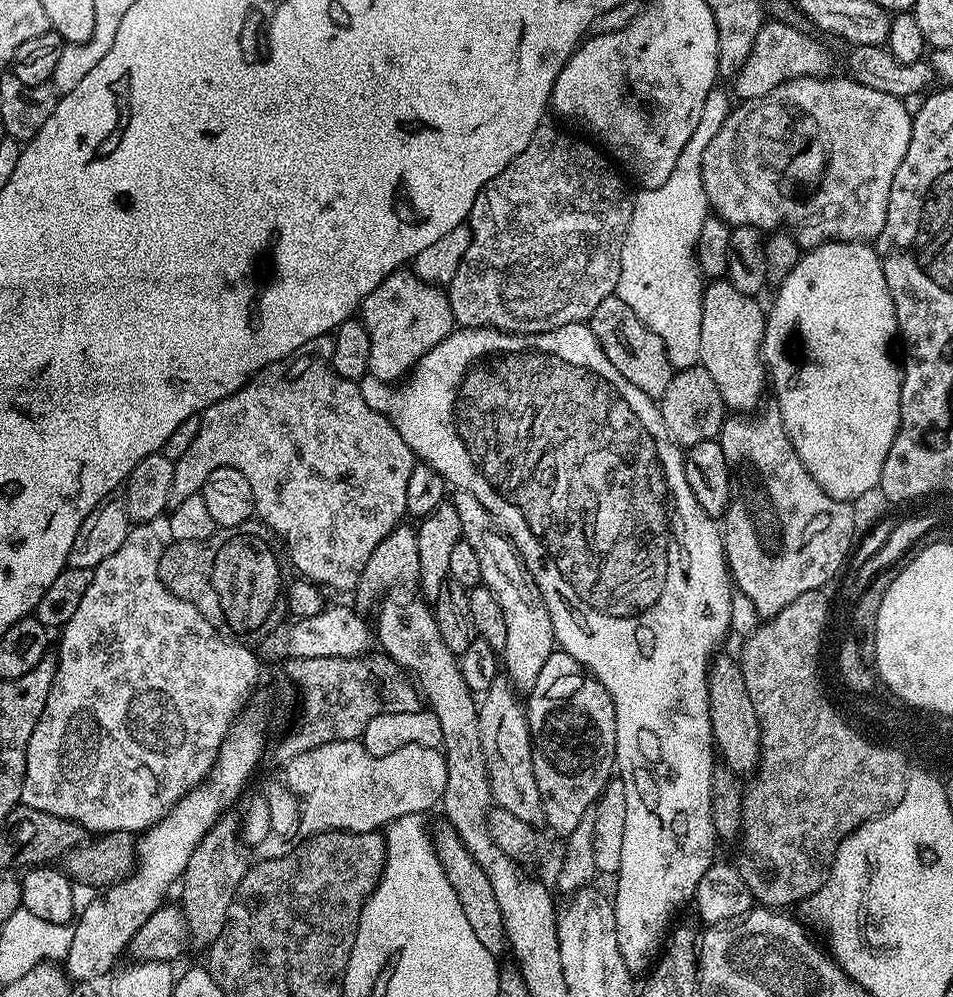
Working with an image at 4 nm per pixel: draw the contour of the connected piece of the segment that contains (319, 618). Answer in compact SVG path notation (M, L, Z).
M336 604L323 612L319 612L314 618L293 619L292 624L280 624L264 641L261 642L258 652L265 661L280 660L287 662L298 658L350 658L351 656L363 657L364 652L371 644L374 644L374 632L368 624L359 616L361 613L355 607L347 608L344 604Z

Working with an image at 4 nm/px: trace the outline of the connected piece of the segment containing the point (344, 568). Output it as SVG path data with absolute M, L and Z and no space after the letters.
M325 334L314 338L284 360L266 365L261 372L257 372L255 376L247 380L234 394L211 404L200 416L201 425L198 428L198 434L194 437L194 442L190 443L186 452L174 462L172 498L173 501L178 501L203 493L206 478L210 478L210 474L214 470L219 468L242 470L242 474L246 474L246 478L250 482L250 490L254 494L255 515L261 516L288 543L288 556L292 559L293 566L300 571L297 573L303 579L310 580L313 584L321 585L325 589L333 588L336 592L351 593L362 578L362 570L366 570L366 562L370 562L370 554L374 554L378 542L382 542L408 516L406 485L410 482L410 470L414 470L418 461L410 450L410 446L406 446L406 438L402 438L402 434L398 434L395 426L379 410L370 410L370 406L366 406L366 398L362 398L359 383L342 378L334 371L332 368L333 354L334 342L331 335Z

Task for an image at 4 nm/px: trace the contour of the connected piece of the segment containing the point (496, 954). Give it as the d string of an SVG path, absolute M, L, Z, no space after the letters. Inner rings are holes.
M440 822L437 828L431 829L432 845L435 847L436 859L446 874L447 881L454 887L455 894L462 904L466 918L469 919L470 928L478 937L478 942L489 950L492 957L501 959L507 953L507 936L505 924L502 922L502 910L499 909L498 900L491 889L490 880L486 872L474 862L473 856L466 850L462 838L454 830L454 826L447 822Z

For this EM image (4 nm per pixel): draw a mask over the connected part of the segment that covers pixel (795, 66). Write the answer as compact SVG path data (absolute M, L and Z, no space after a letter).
M769 19L758 32L758 38L754 38L754 46L750 50L750 58L735 73L735 95L740 100L753 100L770 94L778 86L782 86L787 80L797 80L803 76L824 76L829 71L832 60L828 52L816 40L811 40L804 32L796 29L797 25L783 20Z

